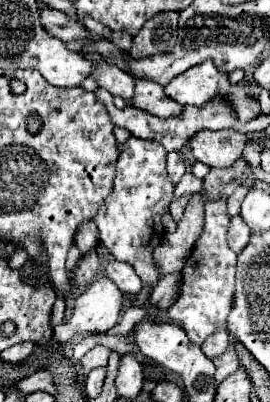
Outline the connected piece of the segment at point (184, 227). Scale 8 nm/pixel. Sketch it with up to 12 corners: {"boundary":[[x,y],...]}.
{"boundary":[[204,191],[194,193],[154,249],[162,275],[180,271],[204,229]]}

